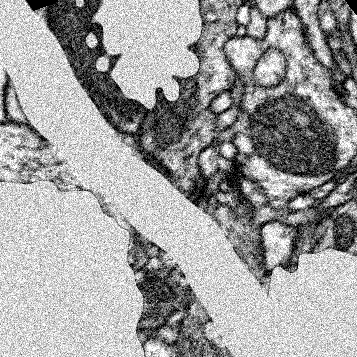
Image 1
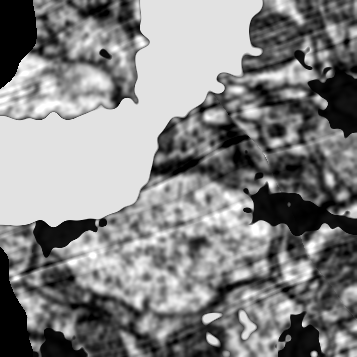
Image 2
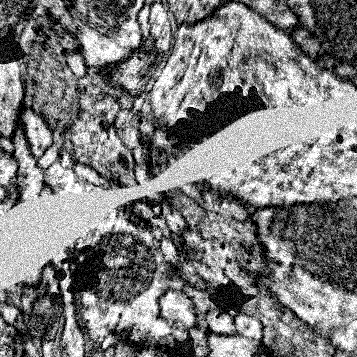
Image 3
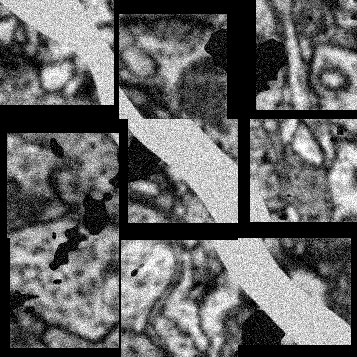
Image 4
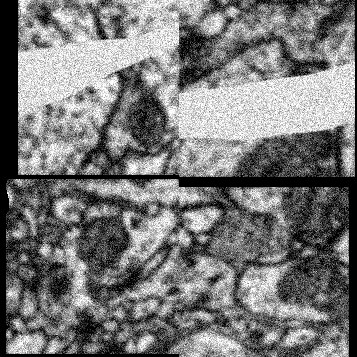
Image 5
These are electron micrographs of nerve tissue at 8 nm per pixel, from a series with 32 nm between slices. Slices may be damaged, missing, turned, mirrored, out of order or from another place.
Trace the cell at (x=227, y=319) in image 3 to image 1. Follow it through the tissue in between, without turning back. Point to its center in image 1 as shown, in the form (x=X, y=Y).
(x=257, y=26)

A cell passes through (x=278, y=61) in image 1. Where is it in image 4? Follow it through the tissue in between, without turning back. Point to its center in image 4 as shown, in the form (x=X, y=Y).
(x=134, y=58)

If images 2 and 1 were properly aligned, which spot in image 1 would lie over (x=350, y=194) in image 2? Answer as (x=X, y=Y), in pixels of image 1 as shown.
(x=172, y=342)

